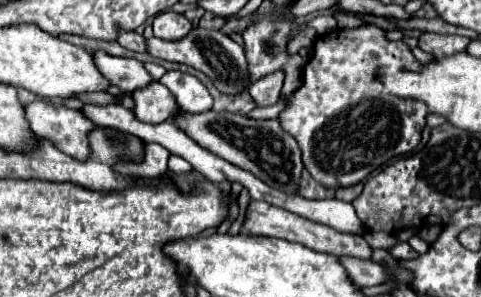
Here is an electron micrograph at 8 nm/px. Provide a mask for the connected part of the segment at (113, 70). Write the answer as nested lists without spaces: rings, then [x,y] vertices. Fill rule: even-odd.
[[[104,51],[94,53],[96,67],[104,77],[108,77],[110,83],[114,83],[120,91],[136,91],[138,87],[148,87],[152,83],[152,75],[144,69],[144,65],[136,59],[124,59],[124,57],[112,57]]]

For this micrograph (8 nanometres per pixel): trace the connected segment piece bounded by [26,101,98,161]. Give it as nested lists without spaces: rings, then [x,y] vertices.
[[[34,101],[26,107],[26,119],[30,129],[48,139],[58,151],[86,161],[90,157],[88,133],[98,125],[82,115],[82,111],[68,109],[64,105],[52,105],[46,101]]]

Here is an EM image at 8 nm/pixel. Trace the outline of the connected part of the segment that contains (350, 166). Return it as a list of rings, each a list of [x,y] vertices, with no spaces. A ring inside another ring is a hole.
[[[372,23],[360,25],[356,29],[336,29],[332,33],[320,35],[314,41],[312,57],[304,67],[304,83],[288,97],[288,107],[280,113],[278,119],[284,131],[294,135],[298,141],[304,167],[318,183],[324,187],[350,187],[364,181],[374,169],[380,169],[390,159],[416,149],[422,139],[426,115],[430,113],[428,107],[424,107],[424,103],[416,103],[416,99],[396,99],[394,95],[388,95],[388,91],[376,83],[376,71],[420,71],[420,67],[422,65],[416,61],[404,41],[390,41],[386,31]]]

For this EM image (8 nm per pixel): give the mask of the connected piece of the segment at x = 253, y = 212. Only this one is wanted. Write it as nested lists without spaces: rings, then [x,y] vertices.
[[[250,201],[244,217],[244,231],[250,235],[262,235],[262,237],[276,237],[276,239],[286,239],[292,243],[300,243],[312,251],[318,253],[328,253],[334,257],[358,257],[358,259],[370,259],[372,257],[372,247],[364,241],[360,235],[346,235],[340,231],[334,231],[326,225],[312,223],[300,215],[294,215],[290,211],[284,211],[280,207],[272,207],[264,201]]]

